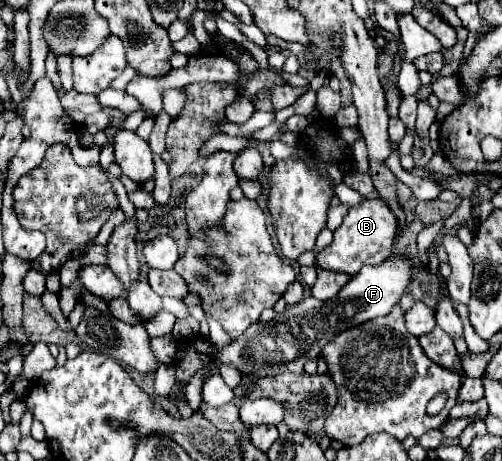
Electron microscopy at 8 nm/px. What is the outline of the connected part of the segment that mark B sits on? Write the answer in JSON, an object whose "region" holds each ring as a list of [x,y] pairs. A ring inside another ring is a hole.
{"region":[[[381,198],[365,200],[363,204],[347,212],[341,226],[333,232],[333,242],[315,256],[317,258],[315,266],[345,274],[357,274],[361,266],[381,264],[391,254],[391,244],[395,242],[395,234],[397,234],[397,220],[393,212],[387,208],[387,204]]]}

